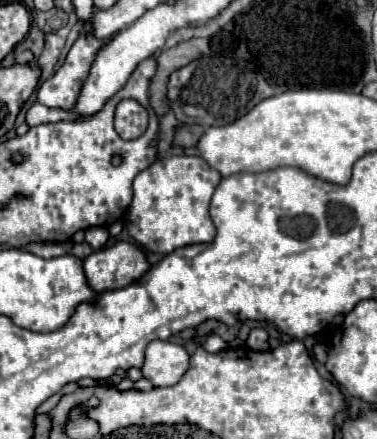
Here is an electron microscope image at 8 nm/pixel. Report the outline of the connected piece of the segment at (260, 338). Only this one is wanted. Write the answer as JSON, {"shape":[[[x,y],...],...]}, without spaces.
{"shape":[[[252,328],[246,344],[252,348],[252,350],[268,350],[268,332],[264,328]]]}

